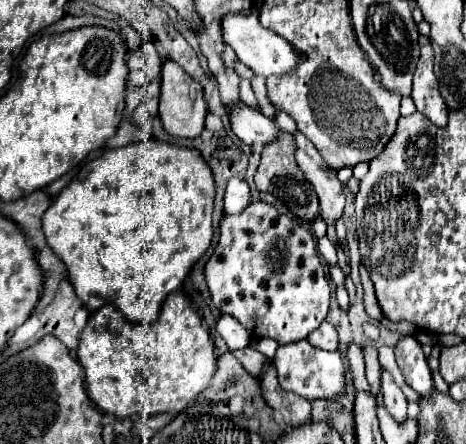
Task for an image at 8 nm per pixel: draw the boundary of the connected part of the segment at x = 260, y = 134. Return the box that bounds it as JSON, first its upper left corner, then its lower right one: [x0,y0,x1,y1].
[229,101,295,149]

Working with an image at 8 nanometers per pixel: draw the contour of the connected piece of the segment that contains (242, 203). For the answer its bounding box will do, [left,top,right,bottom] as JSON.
[223,177,251,213]

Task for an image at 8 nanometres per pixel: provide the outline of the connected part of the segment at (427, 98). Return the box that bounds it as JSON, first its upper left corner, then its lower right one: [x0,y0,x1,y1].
[413,37,447,127]

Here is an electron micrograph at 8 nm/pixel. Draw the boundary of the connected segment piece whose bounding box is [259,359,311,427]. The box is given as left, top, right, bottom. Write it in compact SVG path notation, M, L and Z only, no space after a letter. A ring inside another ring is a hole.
M271 359L265 365L265 371L261 373L259 381L261 381L263 399L273 409L279 409L283 413L285 427L297 427L297 425L303 425L311 419L311 403L301 399L301 395L293 395L291 391L281 389Z

